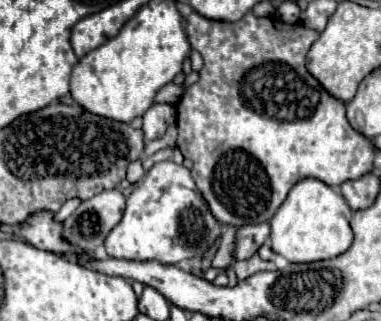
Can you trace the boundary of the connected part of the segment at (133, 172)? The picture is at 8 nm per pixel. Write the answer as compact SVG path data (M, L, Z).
M134 160L134 164L130 164L130 168L128 168L128 182L130 184L136 184L136 182L140 182L142 178L144 178L144 168L142 168L142 162L140 160Z

